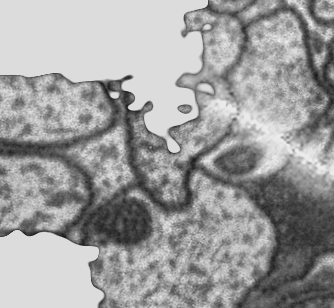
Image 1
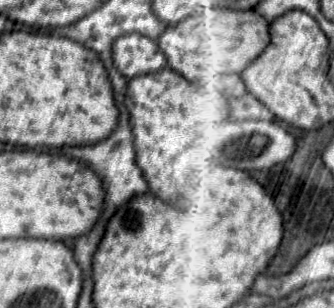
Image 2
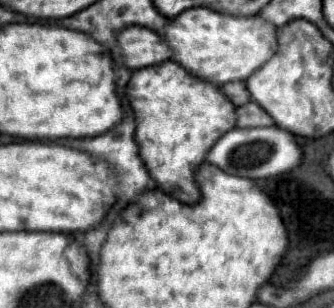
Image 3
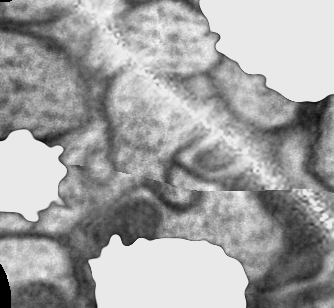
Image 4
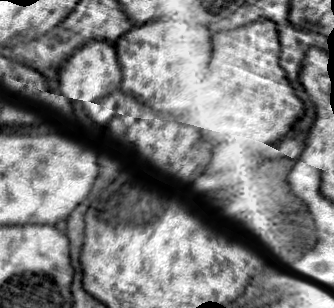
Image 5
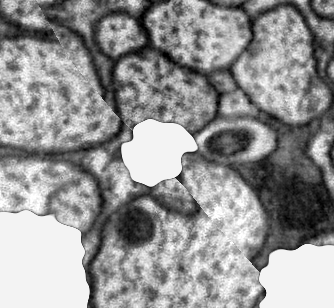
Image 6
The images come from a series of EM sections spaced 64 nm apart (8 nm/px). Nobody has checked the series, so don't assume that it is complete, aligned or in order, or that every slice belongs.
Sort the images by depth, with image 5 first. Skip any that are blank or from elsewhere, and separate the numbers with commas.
5, 4, 1, 6, 2, 3

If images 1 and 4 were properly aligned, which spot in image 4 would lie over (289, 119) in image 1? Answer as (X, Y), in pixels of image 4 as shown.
(279, 115)

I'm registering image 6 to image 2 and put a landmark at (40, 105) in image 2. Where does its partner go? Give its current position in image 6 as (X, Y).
(48, 110)

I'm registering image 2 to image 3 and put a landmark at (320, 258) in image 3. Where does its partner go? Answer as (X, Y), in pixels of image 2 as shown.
(319, 250)

